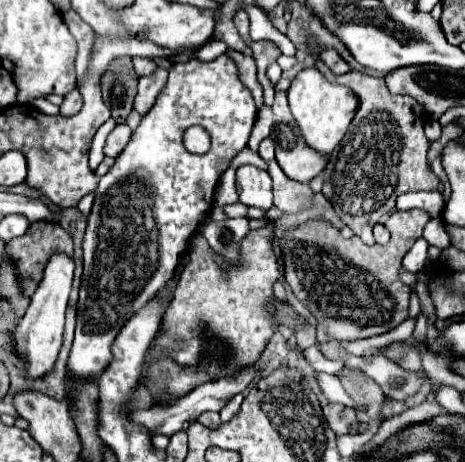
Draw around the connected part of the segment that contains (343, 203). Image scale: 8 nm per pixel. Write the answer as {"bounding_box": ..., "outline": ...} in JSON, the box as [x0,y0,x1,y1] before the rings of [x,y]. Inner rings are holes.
{"bounding_box":[323,70,439,246],"outline":[[[351,70],[343,76],[335,74],[331,82],[349,86],[359,98],[359,108],[347,134],[329,154],[327,168],[323,170],[323,196],[331,202],[335,214],[343,220],[343,224],[371,246],[375,244],[371,234],[373,226],[381,220],[381,216],[395,212],[399,194],[415,190],[437,190],[439,178],[427,164],[429,140],[423,132],[429,118],[423,106],[415,102],[415,98],[393,96],[387,90],[383,78]],[[415,120],[417,146],[413,142]]]}

